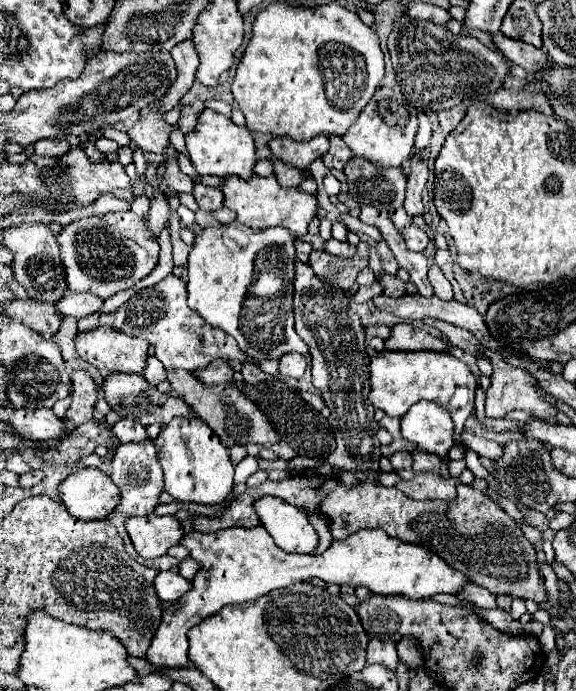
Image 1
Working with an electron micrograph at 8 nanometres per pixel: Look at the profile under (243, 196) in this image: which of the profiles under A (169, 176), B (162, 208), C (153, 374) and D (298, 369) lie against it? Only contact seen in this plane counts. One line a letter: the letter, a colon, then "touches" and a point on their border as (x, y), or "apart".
A: apart
B: apart
C: apart
D: apart

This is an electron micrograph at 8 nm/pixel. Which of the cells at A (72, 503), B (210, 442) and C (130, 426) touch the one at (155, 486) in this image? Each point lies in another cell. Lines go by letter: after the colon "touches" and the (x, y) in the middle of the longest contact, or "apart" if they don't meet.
A: touches (118, 490)
B: touches (159, 465)
C: touches (135, 441)

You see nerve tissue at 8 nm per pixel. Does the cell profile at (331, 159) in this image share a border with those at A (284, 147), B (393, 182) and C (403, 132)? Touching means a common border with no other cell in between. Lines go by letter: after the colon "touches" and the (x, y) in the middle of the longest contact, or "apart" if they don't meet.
A: touches (328, 146)
B: touches (346, 161)
C: touches (347, 145)

